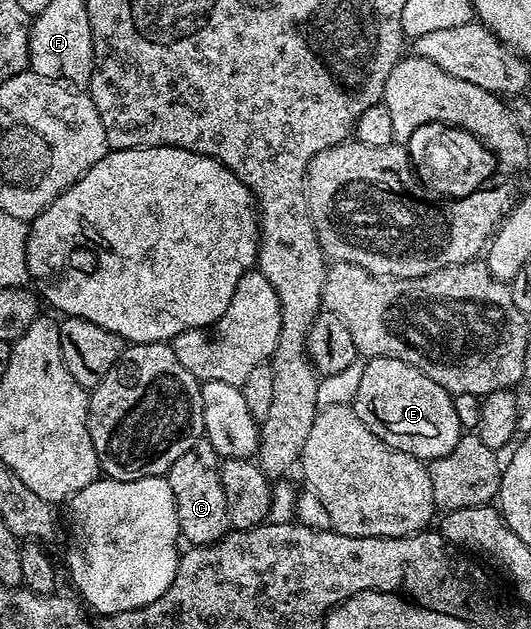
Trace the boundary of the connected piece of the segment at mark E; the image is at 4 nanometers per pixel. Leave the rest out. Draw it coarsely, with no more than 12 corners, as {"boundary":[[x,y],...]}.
{"boundary":[[367,359],[353,406],[385,445],[445,457],[455,401],[421,369]]}

